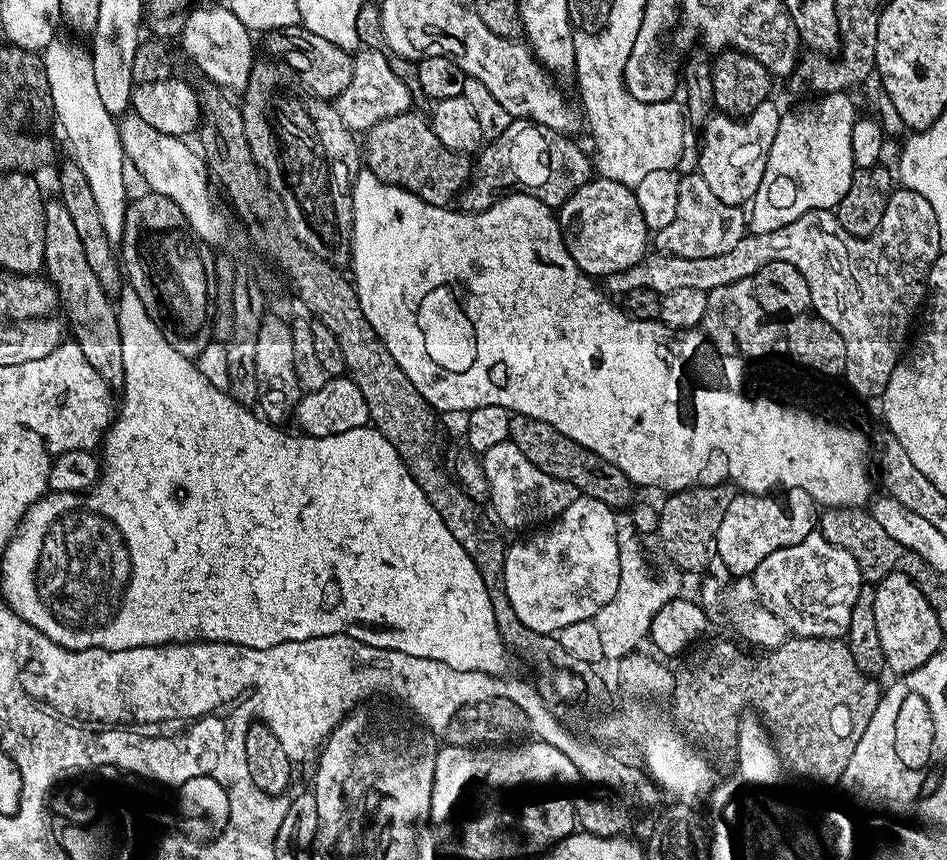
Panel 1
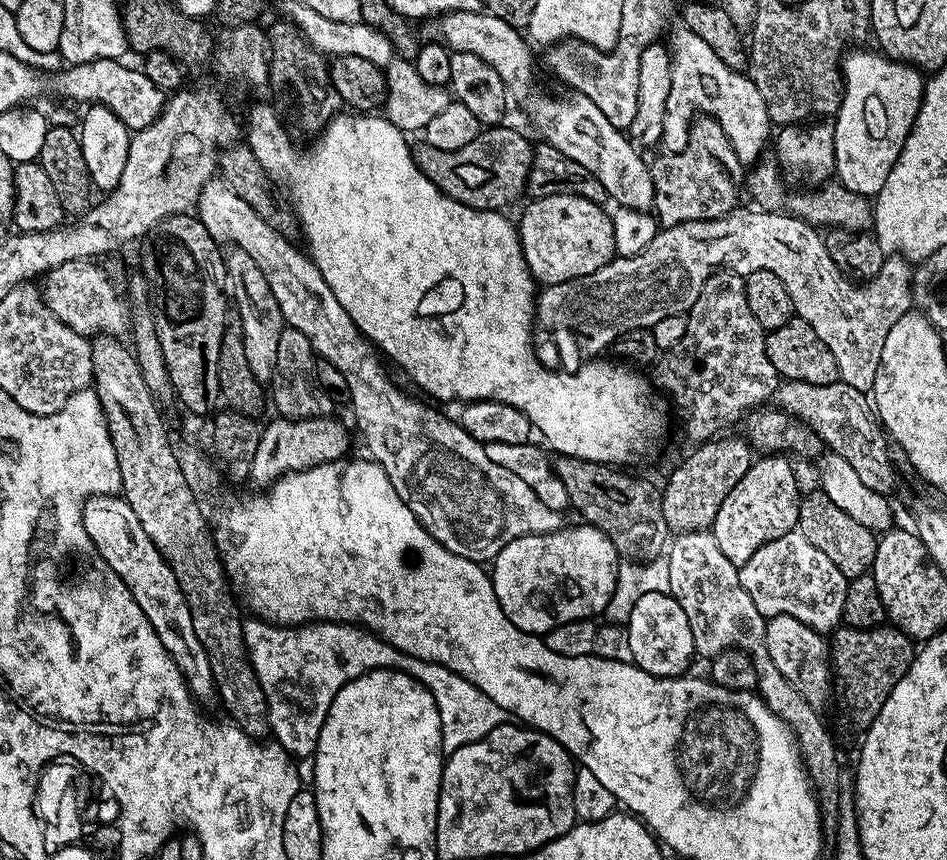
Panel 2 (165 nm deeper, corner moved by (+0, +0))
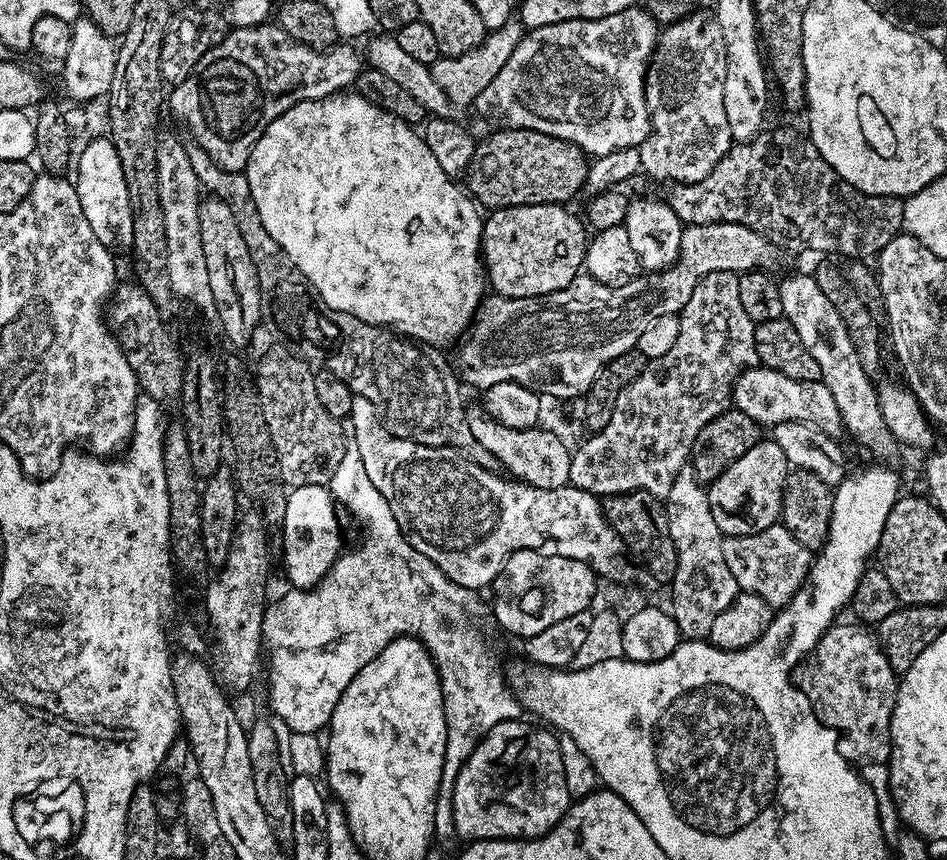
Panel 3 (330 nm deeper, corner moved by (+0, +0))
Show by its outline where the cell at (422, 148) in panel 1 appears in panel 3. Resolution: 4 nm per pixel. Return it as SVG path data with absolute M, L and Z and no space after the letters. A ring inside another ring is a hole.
M505 128L480 140L466 173L467 191L485 209L527 204L567 205L585 187L590 160L578 145L538 130Z

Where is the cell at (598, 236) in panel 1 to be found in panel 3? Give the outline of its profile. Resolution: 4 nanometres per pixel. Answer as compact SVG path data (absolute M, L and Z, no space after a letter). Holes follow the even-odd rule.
M527 204L494 208L487 213L484 220L482 255L486 280L495 295L510 298L545 296L554 290L570 286L570 282L574 282L574 278L581 275L590 232L585 221L581 217L580 221L574 213L567 212L568 210L563 204Z

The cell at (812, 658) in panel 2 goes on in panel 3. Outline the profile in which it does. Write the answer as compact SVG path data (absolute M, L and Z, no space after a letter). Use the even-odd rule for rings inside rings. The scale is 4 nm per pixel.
M859 622L852 624L833 623L822 634L822 638L816 644L812 673L808 676L806 691L808 700L816 710L819 718L828 728L832 728L838 734L836 741L838 750L854 766L866 763L888 762L888 755L892 752L892 739L890 738L890 722L892 711L896 701L896 689L898 687L898 674L892 669L892 663L886 658L883 647L875 635L872 636L867 627Z

